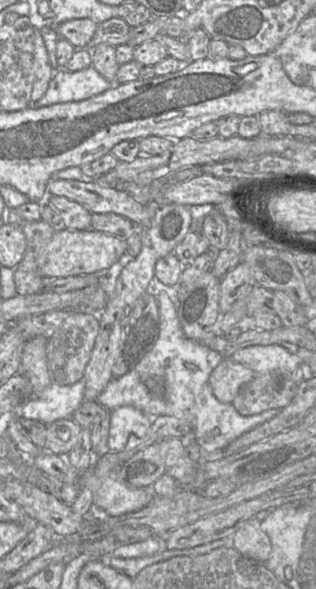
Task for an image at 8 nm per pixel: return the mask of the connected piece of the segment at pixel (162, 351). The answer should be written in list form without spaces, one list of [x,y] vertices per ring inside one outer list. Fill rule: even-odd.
[[[165,292],[156,293],[153,296],[159,308],[159,338],[133,371],[109,382],[98,397],[97,401],[101,406],[108,410],[133,406],[152,418],[169,415],[188,420],[193,425],[196,441],[204,454],[222,451],[244,433],[280,413],[282,409],[268,409],[255,415],[244,416],[234,408],[232,403],[219,401],[212,391],[209,377],[225,357],[201,342],[189,339],[184,334],[176,307]],[[150,377],[164,384],[167,390],[165,396],[158,397],[149,391],[145,382]]]

